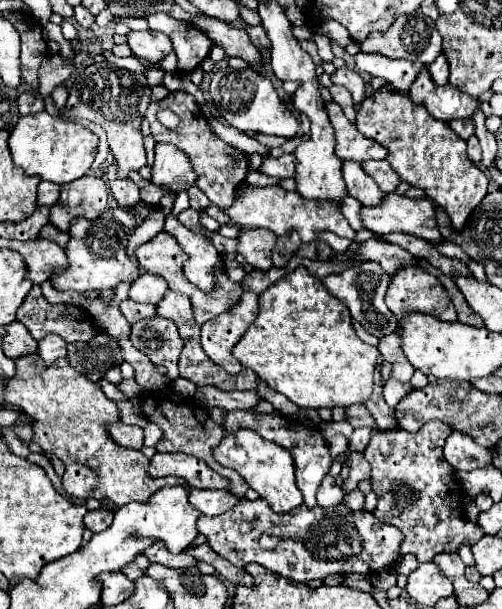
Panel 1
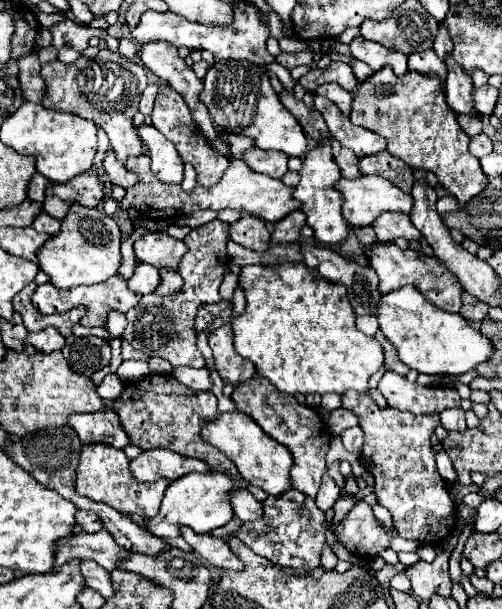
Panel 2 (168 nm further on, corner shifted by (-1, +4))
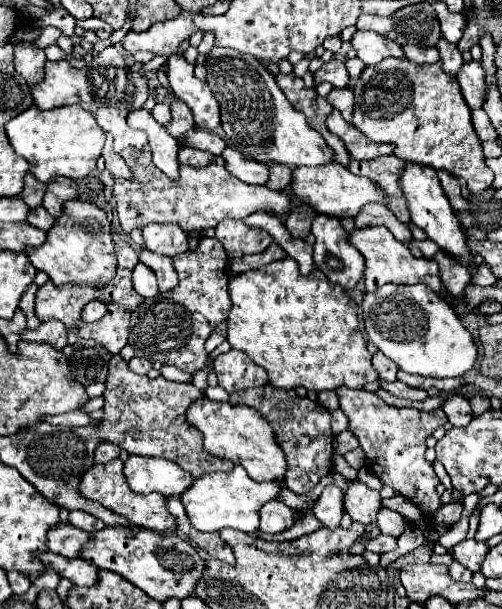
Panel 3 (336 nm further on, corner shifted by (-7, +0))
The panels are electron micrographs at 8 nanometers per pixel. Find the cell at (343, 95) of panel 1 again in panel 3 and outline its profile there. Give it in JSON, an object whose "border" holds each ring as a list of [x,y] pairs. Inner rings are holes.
{"border":[[[333,88],[331,94],[327,96],[329,104],[333,104],[335,110],[341,112],[341,116],[351,122],[353,116],[353,92],[349,88]]]}

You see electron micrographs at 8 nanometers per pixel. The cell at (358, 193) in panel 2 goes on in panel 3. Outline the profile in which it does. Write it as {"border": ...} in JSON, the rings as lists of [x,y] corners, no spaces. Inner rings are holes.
{"border":[[[329,164],[329,168],[293,168],[291,176],[293,176],[291,194],[299,198],[299,202],[311,206],[317,214],[345,218],[355,216],[369,202],[381,202],[381,204],[389,202],[385,200],[383,192],[377,192],[377,186],[373,186],[373,182],[365,180],[363,176],[359,178],[351,174],[341,164]]]}

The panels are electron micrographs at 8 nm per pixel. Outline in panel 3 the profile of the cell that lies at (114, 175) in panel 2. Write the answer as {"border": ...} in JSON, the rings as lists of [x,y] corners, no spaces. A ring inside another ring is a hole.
{"border":[[[107,140],[103,146],[103,158],[105,158],[105,168],[113,174],[113,178],[129,178],[131,176],[131,170],[127,168],[125,160],[117,152],[113,152],[111,140]]]}

